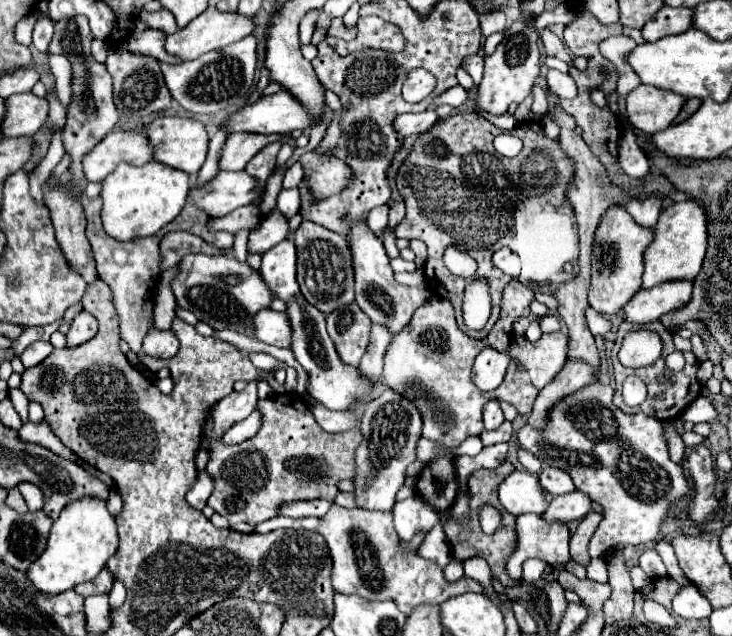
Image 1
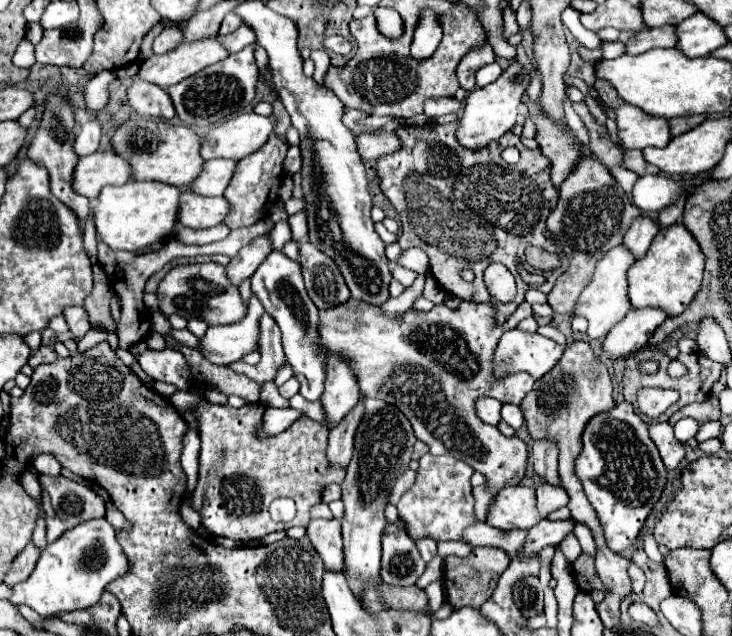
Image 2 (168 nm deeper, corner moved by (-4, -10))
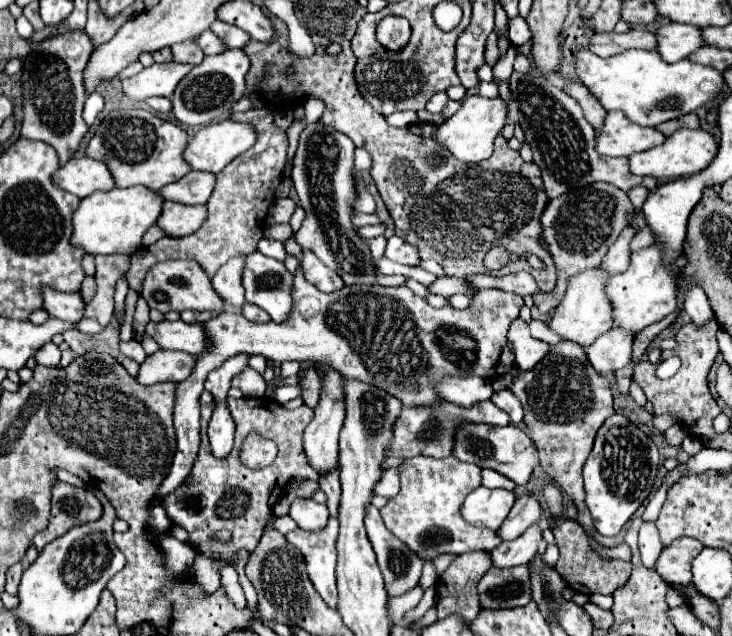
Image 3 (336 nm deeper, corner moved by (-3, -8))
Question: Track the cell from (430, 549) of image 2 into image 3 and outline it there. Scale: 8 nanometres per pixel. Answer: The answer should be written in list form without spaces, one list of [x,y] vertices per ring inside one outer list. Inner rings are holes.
[[[427,562],[427,564],[423,566],[423,574],[421,574],[419,586],[421,586],[423,590],[427,590],[427,588],[435,586],[435,582],[437,582],[437,576],[435,576],[435,568],[433,568],[433,564],[431,564],[431,562]]]

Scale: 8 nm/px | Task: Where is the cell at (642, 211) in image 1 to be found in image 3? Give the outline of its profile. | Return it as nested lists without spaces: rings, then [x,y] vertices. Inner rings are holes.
[[[631,226],[625,228],[625,230],[619,234],[619,238],[615,240],[615,244],[607,250],[607,254],[605,254],[605,258],[603,258],[601,266],[599,266],[605,274],[613,276],[613,274],[621,274],[621,272],[627,270],[627,264],[629,264],[629,260],[631,260],[629,242],[631,242],[633,236],[635,236],[635,228],[631,228]]]

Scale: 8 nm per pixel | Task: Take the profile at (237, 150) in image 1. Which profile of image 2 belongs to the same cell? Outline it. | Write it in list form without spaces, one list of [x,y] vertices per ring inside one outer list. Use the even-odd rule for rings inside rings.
[[[226,158],[208,160],[204,164],[202,174],[190,184],[192,192],[202,196],[222,196],[232,180],[236,164],[238,164],[236,160],[226,160]]]

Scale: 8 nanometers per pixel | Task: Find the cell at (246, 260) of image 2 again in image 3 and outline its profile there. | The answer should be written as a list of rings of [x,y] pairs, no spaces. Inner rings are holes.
[[[237,256],[235,260],[223,264],[223,268],[219,268],[219,272],[211,278],[213,290],[229,308],[241,308],[245,304],[241,270],[243,270],[243,258]]]

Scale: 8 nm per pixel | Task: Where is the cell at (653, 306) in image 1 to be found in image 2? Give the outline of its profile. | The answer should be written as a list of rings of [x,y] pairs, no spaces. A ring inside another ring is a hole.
[[[632,308],[608,332],[602,348],[612,358],[626,358],[638,352],[666,318],[670,316],[660,308]]]

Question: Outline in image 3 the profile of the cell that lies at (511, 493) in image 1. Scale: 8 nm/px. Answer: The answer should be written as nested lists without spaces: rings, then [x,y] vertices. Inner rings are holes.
[[[479,486],[463,500],[461,516],[469,524],[495,530],[507,518],[507,512],[511,510],[513,502],[515,502],[513,492],[507,492],[501,488],[491,490],[491,488]]]

